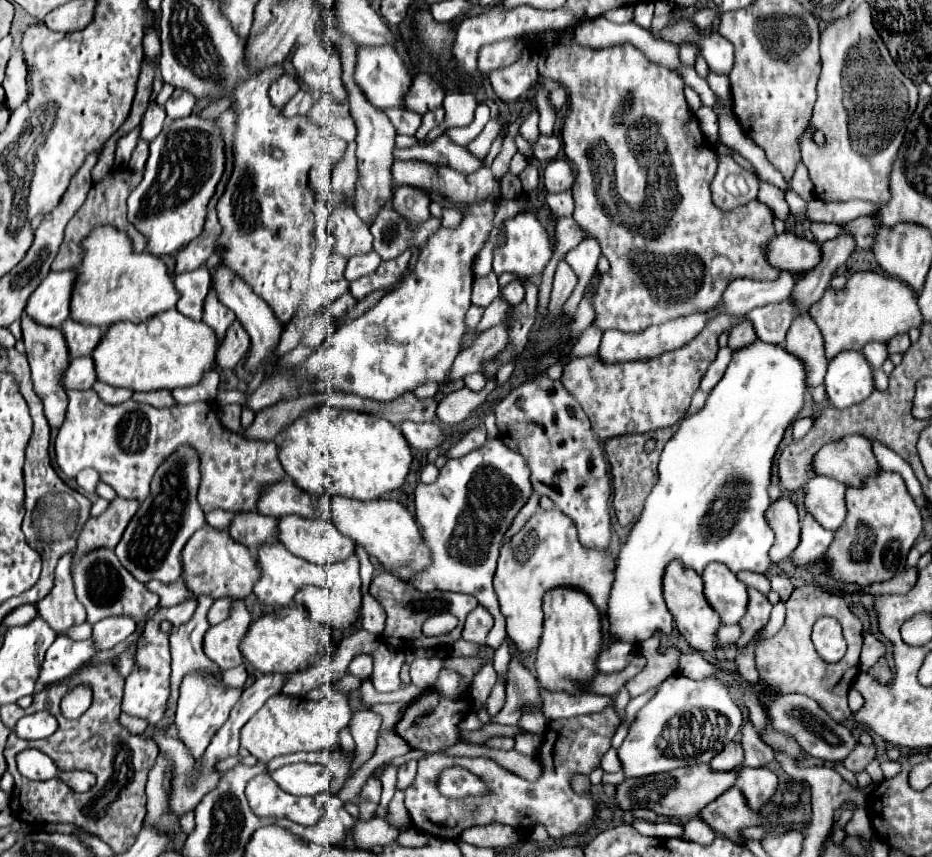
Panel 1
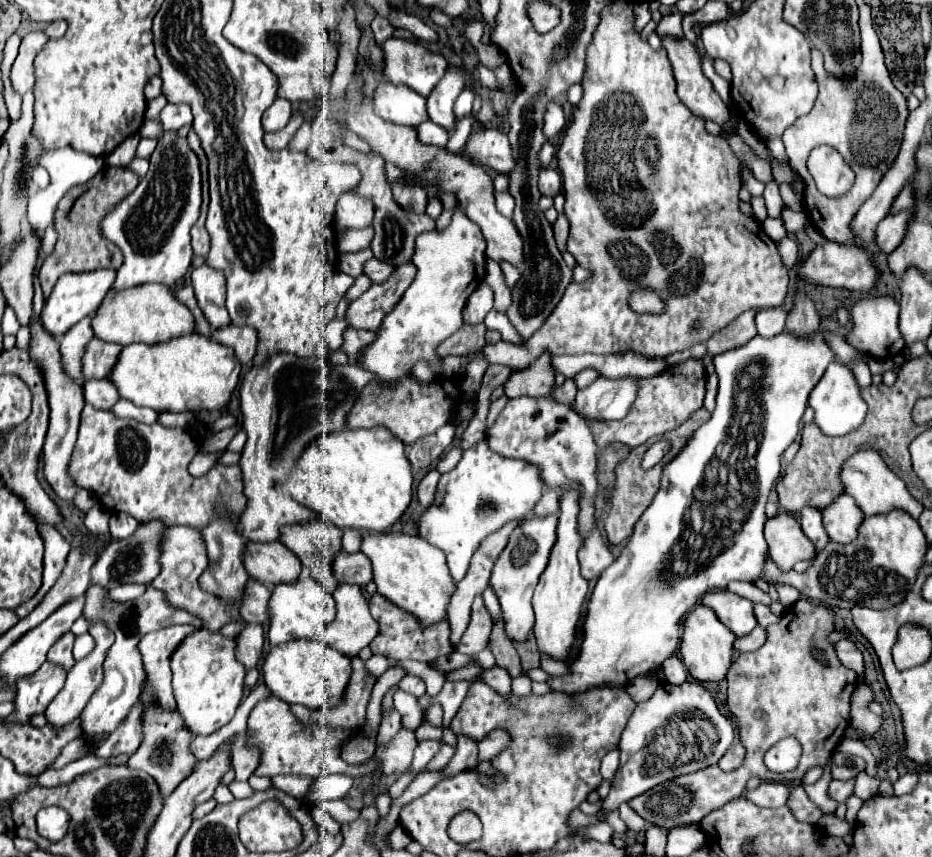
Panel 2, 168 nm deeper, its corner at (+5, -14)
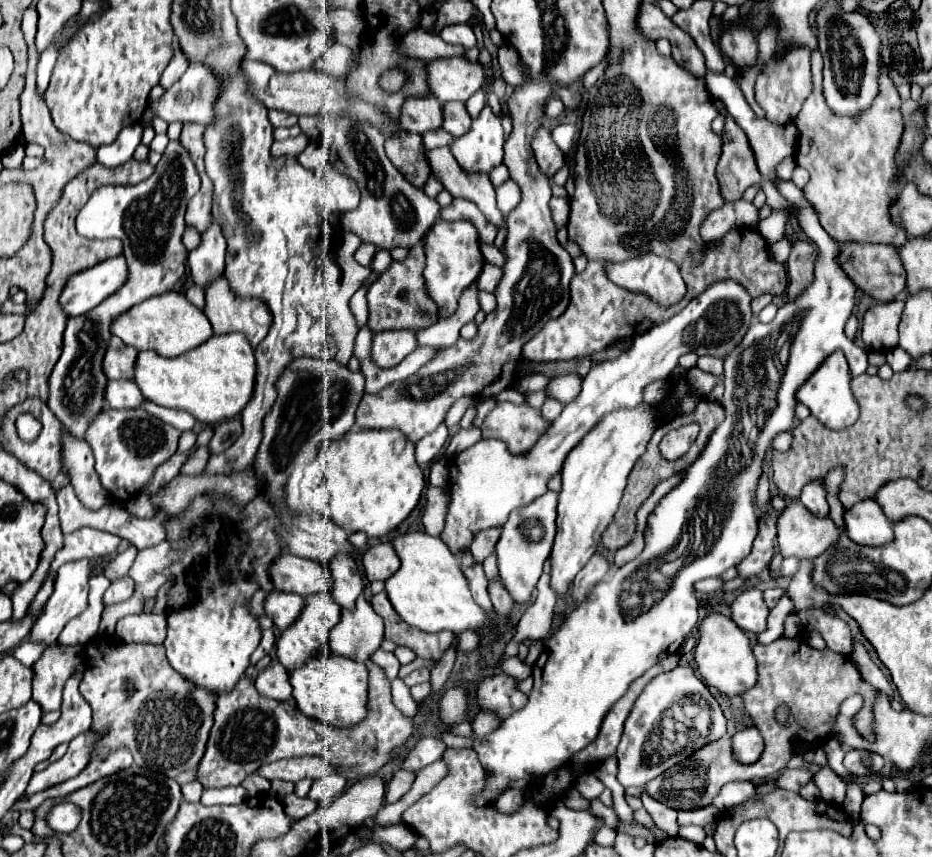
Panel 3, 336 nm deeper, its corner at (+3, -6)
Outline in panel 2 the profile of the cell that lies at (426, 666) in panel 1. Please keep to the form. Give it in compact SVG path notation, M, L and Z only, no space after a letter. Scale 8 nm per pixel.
M410 673L398 683L398 689L406 691L406 693L410 693L410 695L414 695L414 697L420 697L420 695L426 693L424 681L422 681L420 677L416 677L416 675L410 675Z

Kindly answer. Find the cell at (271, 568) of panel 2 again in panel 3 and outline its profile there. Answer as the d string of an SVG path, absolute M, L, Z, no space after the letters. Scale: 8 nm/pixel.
M284 553L276 563L272 563L270 575L274 587L284 593L296 593L302 597L332 593L332 573L320 561Z

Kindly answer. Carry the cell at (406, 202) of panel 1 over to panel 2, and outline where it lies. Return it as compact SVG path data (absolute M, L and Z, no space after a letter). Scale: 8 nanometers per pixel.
M398 181L396 185L392 185L392 193L394 193L394 201L396 201L404 211L422 213L422 211L426 209L428 197L426 197L426 191L424 191L420 185L404 187L402 181Z

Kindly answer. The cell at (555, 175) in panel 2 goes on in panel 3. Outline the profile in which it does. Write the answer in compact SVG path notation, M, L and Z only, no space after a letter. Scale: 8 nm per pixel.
M540 125L532 137L532 151L536 163L540 165L540 171L548 177L552 177L564 165L564 153L556 147L550 137L550 129L544 125Z

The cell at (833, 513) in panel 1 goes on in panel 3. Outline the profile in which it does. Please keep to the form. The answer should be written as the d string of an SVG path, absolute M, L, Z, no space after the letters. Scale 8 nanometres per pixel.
M860 501L852 509L846 509L844 523L848 529L848 537L858 545L880 547L892 543L894 523L884 515L882 507L876 501Z

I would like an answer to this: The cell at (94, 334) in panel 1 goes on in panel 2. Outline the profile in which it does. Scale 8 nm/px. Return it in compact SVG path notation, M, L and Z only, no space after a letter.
M94 337L86 345L86 351L82 355L82 375L86 379L108 377L112 365L116 363L120 349L122 349L122 345L118 345L118 343L106 343L106 341Z

